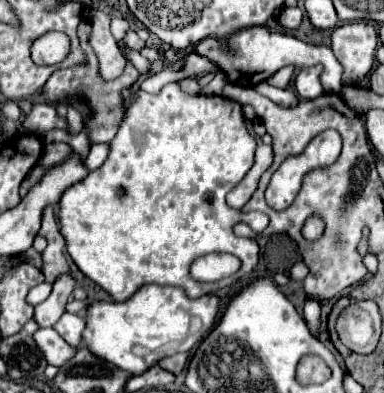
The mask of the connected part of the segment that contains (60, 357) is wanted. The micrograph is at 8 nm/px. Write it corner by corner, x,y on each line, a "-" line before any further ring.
54,329
34,331
34,341
50,365
60,367
74,355
74,347
70,347
62,337
58,337

